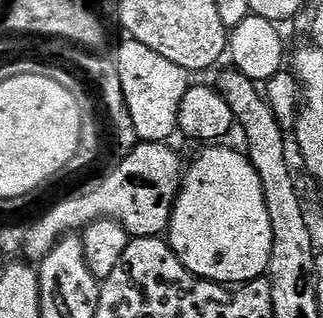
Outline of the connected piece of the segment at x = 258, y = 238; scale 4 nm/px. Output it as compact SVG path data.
M204 146L192 165L187 165L180 182L180 193L172 206L166 239L174 254L196 276L211 280L214 284L243 286L261 279L267 273L272 249L270 210L266 210L266 198L262 182L243 151L235 152L224 146Z

